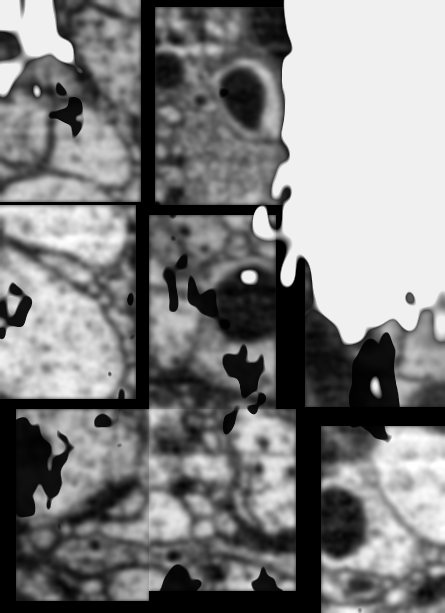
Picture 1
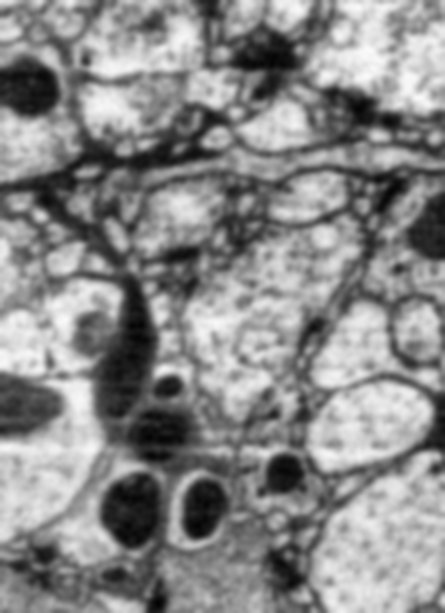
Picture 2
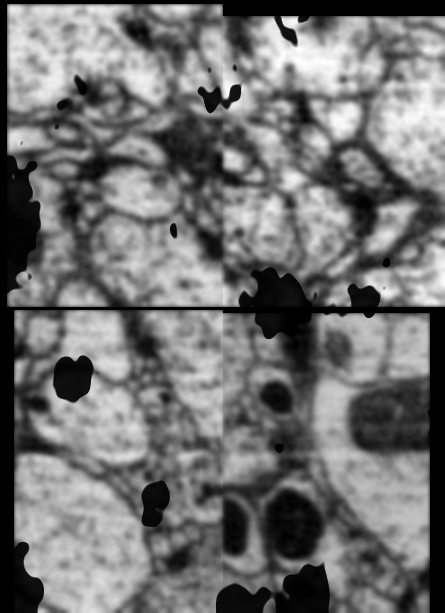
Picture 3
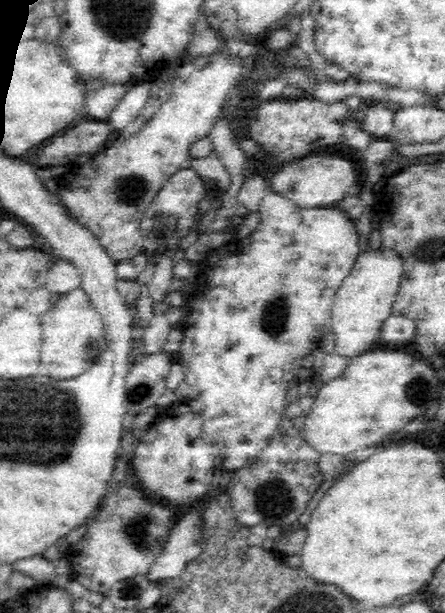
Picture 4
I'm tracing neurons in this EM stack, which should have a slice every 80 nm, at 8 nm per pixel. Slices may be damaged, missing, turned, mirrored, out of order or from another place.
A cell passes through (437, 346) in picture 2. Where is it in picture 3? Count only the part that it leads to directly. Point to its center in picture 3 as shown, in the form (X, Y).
(45, 332)

